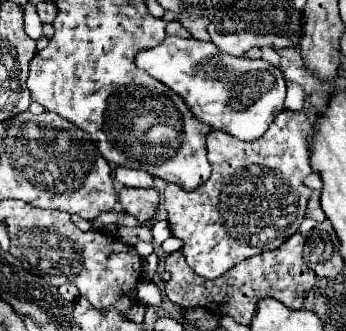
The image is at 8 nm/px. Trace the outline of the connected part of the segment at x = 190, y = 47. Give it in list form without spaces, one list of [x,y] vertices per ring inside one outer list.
[[[167,36],[163,44],[139,52],[135,64],[175,90],[199,122],[239,140],[255,140],[263,136],[273,118],[283,110],[285,78],[277,66],[265,60],[223,54],[213,42]]]

